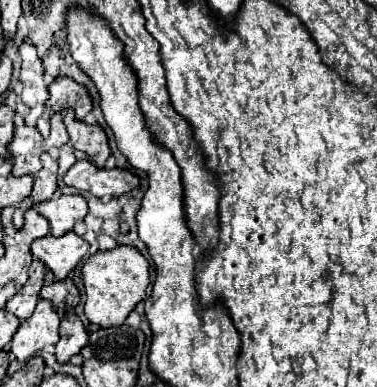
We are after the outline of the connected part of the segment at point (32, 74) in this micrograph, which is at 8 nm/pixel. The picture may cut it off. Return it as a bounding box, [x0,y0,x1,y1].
[19,42,49,106]

